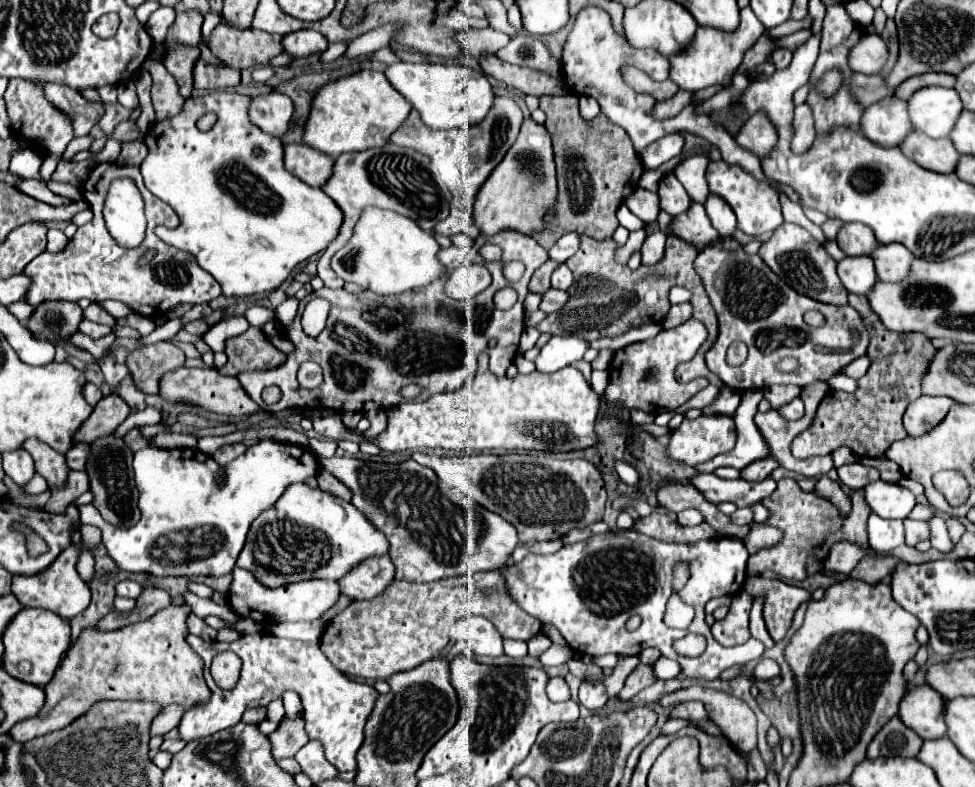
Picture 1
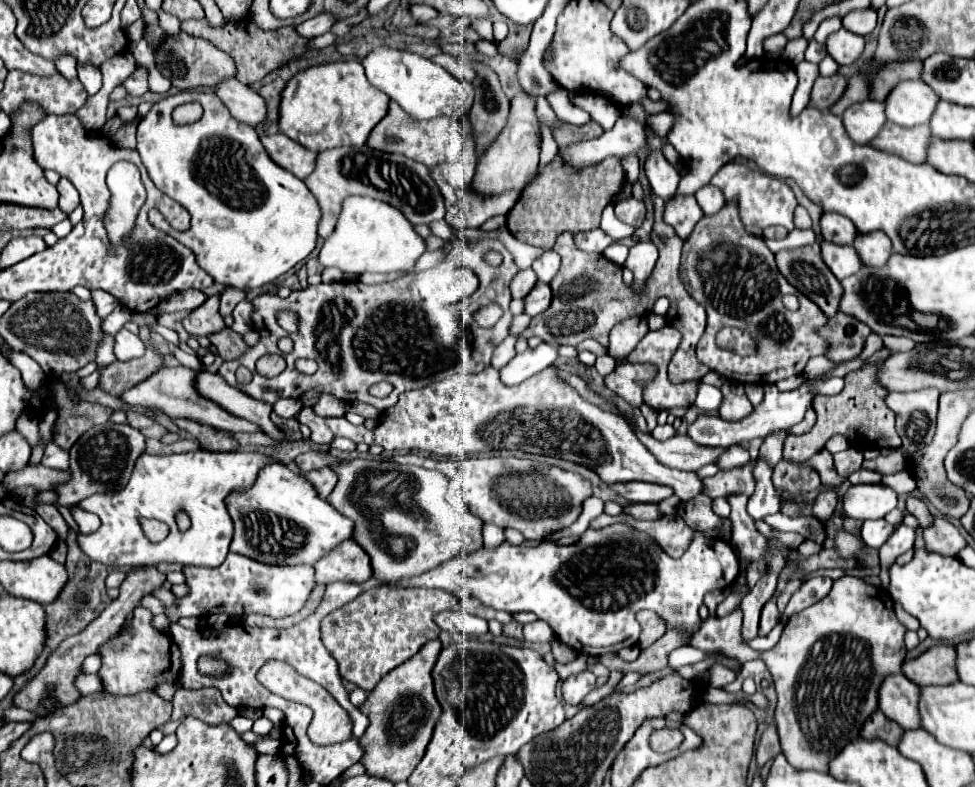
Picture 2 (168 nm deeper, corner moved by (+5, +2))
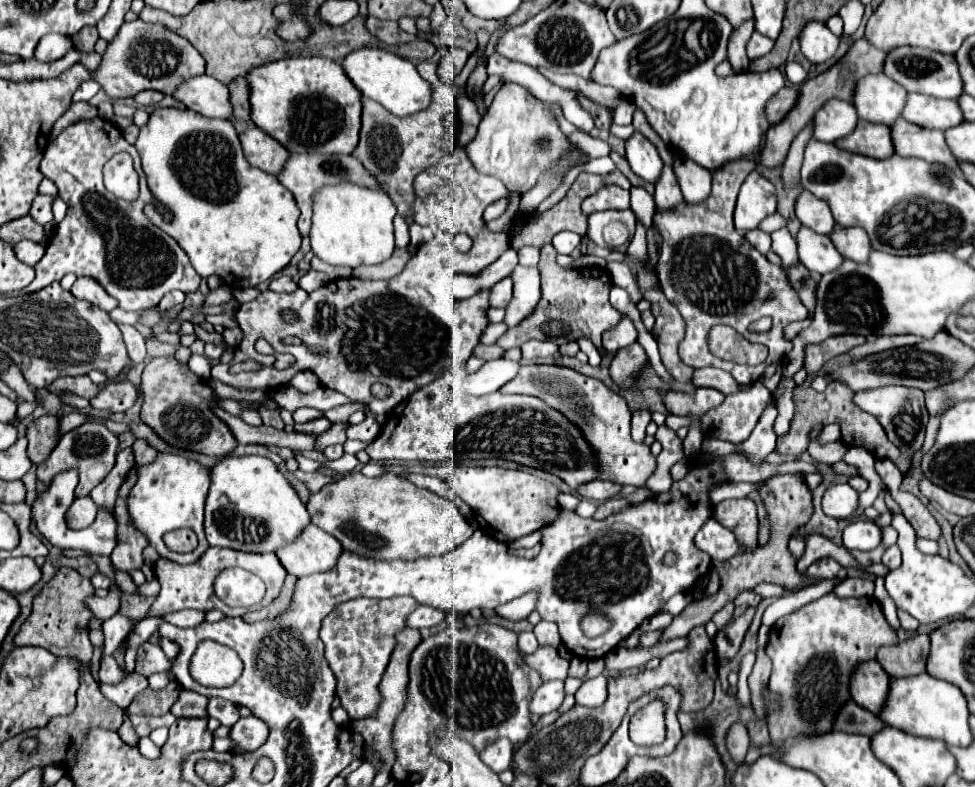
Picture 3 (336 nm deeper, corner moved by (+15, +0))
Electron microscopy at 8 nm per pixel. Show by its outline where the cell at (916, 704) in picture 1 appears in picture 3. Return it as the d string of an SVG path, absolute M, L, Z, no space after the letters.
M862 661L850 675L850 697L864 709L878 713L886 701L890 677L878 661Z

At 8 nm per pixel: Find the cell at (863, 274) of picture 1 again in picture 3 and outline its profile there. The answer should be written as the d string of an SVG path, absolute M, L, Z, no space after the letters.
M804 225L796 235L796 243L798 243L800 263L812 273L824 275L836 271L838 265L842 265L844 261L844 257L840 257L828 235L820 235Z

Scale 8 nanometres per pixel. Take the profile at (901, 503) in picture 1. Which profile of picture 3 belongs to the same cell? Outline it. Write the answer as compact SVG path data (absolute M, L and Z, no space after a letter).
M830 485L826 493L822 495L822 511L828 517L844 519L850 513L854 513L858 507L858 493L850 485Z

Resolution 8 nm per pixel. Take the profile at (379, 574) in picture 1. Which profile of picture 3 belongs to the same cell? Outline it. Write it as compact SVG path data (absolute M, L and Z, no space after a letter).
M308 525L296 541L274 551L284 569L294 575L312 575L332 569L342 545L316 525Z

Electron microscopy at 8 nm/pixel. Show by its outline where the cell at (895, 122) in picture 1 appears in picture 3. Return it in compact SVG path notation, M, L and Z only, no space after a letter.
M832 99L832 101L826 101L826 105L822 105L816 111L812 119L812 125L814 125L812 137L818 141L832 143L852 133L856 123L858 123L858 117L856 117L854 105L848 101Z

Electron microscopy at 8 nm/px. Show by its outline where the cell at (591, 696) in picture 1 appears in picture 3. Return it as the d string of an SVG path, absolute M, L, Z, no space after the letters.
M548 681L544 685L540 685L540 689L536 689L536 693L532 695L530 701L530 713L532 715L546 715L552 713L560 707L560 703L564 701L564 683L562 681Z

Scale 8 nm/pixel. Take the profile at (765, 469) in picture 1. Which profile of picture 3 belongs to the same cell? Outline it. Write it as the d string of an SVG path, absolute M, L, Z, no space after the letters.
M724 499L714 507L714 519L732 529L738 541L744 543L748 549L754 549L758 545L758 519L752 499Z

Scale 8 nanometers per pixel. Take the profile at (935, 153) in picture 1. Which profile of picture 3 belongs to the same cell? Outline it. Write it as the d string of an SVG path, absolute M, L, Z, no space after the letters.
M858 121L856 129L848 137L836 141L836 145L844 151L874 157L874 159L884 159L894 155L892 141L888 135L888 125L880 125L880 123Z

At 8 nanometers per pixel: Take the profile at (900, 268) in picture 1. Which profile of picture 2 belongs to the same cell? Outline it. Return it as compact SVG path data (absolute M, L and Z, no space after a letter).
M884 231L864 233L854 241L854 247L866 267L884 267L888 259L894 255L892 241Z

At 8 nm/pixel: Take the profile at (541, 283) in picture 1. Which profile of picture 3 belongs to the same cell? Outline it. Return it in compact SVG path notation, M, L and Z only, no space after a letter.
M506 277L504 281L498 281L492 289L490 289L490 307L500 307L504 309L512 299L512 279Z

